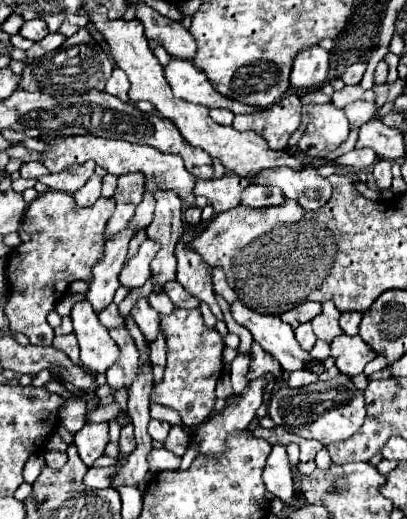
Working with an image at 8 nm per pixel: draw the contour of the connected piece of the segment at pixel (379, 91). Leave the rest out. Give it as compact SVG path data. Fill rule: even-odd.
M382 83L382 85L374 85L372 91L376 93L376 99L374 99L374 105L376 105L376 117L380 113L380 109L384 107L384 103L388 101L388 85Z

